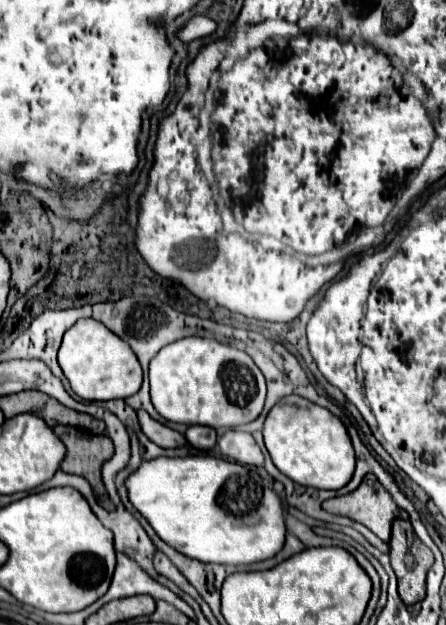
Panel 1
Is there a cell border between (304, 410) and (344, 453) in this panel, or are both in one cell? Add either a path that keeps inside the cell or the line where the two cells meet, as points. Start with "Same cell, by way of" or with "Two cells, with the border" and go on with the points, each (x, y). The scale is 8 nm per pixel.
Same cell, by way of (340, 455)

